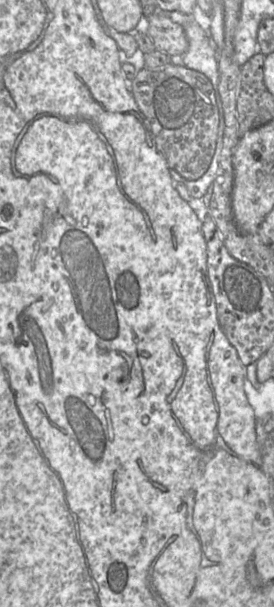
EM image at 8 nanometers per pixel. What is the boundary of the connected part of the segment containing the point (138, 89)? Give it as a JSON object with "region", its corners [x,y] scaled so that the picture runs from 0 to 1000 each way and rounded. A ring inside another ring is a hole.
{"region":[[[620,102],[569,114],[515,114],[467,138],[613,275],[682,297],[734,293],[770,272],[796,227],[799,176],[770,133],[734,119]]]}

